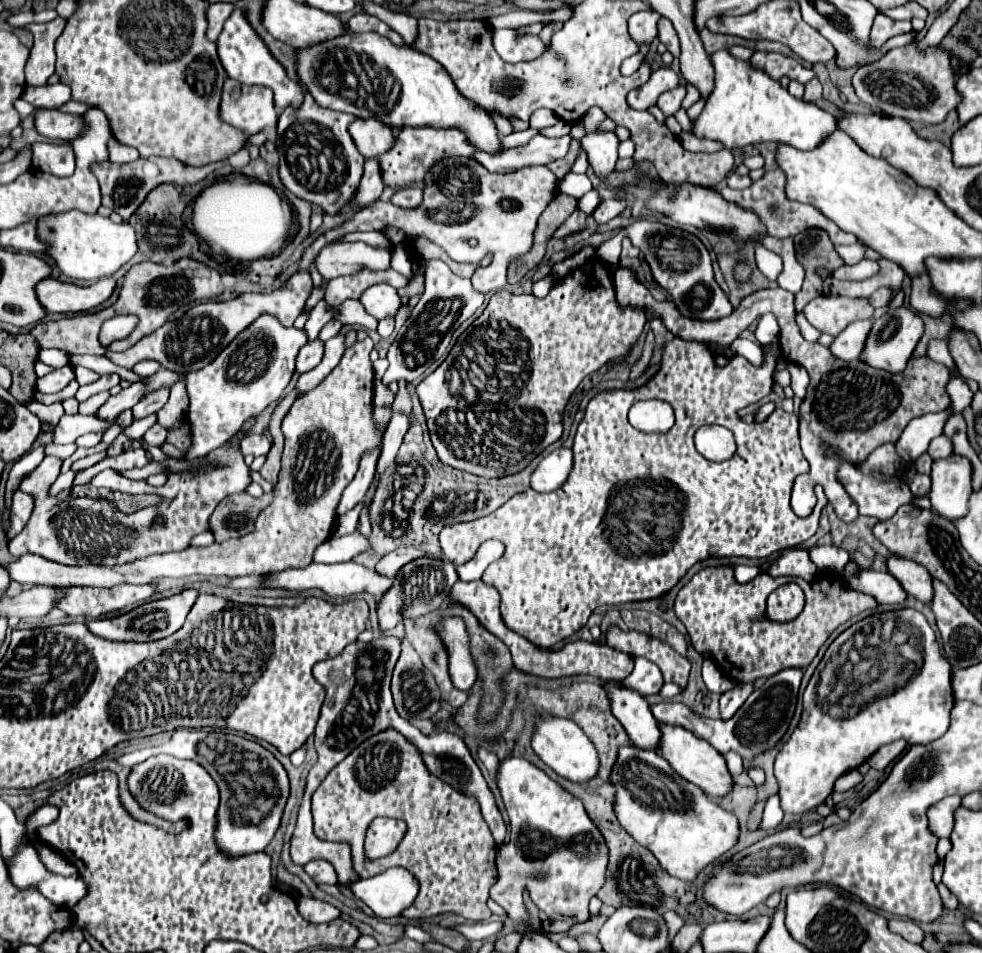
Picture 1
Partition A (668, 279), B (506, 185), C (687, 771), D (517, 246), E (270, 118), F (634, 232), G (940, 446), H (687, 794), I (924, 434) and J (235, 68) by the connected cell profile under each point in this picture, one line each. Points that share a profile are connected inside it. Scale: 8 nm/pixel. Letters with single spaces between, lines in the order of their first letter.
A F
B D
C
E
G
H
I
J

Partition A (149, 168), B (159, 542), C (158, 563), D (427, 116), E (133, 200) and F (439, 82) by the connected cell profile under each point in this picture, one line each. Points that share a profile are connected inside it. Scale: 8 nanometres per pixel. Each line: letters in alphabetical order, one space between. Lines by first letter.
A E
B
C
D F

